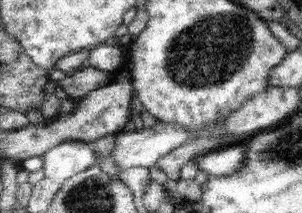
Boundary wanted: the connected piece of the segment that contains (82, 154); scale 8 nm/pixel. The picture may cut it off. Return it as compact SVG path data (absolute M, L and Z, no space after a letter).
M64 141L43 154L43 171L46 177L63 182L95 164L93 141Z

